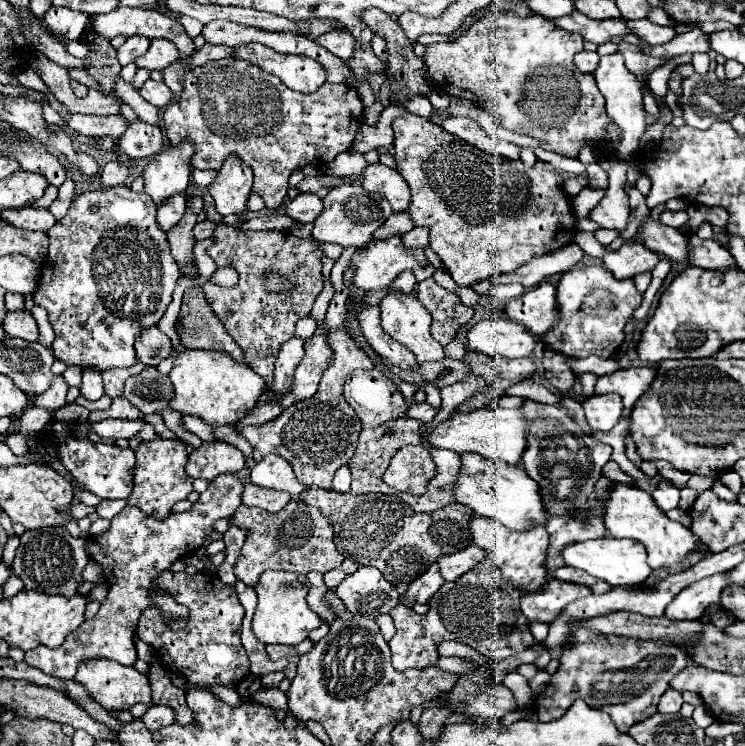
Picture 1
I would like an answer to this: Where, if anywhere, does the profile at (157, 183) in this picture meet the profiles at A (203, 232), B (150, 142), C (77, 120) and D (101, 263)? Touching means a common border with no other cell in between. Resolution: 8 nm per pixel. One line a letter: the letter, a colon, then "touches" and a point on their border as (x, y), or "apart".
A: apart
B: touches (158, 151)
C: apart
D: touches (151, 198)

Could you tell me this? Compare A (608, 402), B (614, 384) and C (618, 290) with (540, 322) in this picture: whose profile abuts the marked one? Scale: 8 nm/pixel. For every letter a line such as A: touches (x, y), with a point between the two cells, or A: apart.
A: apart
B: apart
C: touches (559, 313)

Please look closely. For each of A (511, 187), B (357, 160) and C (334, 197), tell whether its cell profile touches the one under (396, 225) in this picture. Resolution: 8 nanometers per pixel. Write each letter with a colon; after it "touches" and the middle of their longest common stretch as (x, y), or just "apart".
A: touches (411, 217)
B: apart
C: touches (381, 225)

